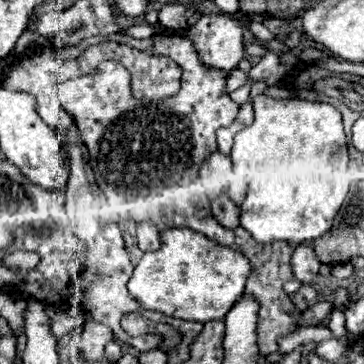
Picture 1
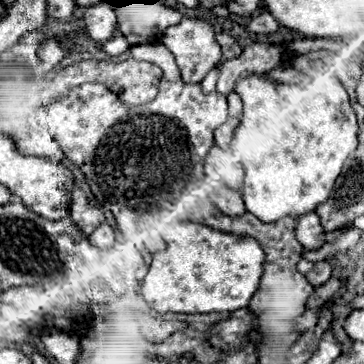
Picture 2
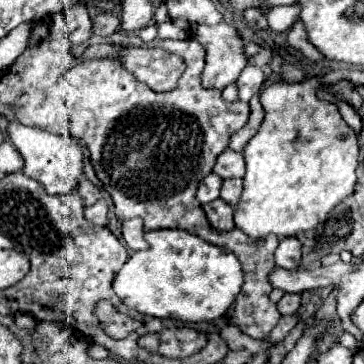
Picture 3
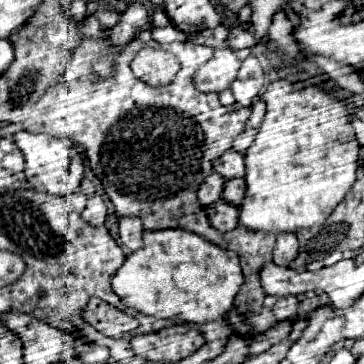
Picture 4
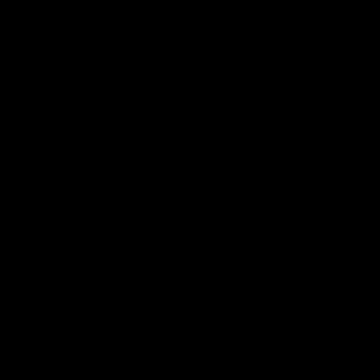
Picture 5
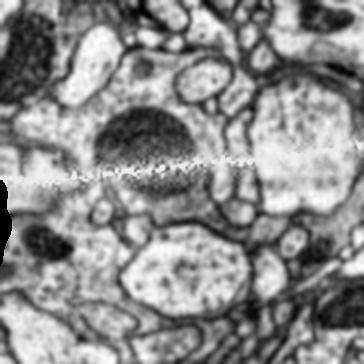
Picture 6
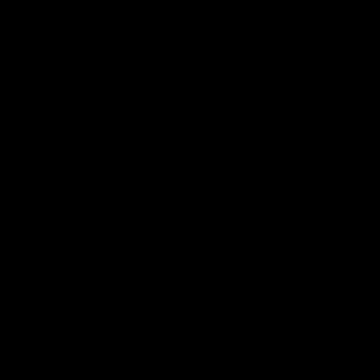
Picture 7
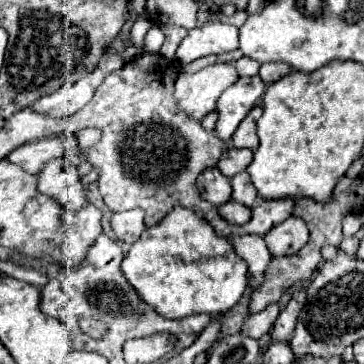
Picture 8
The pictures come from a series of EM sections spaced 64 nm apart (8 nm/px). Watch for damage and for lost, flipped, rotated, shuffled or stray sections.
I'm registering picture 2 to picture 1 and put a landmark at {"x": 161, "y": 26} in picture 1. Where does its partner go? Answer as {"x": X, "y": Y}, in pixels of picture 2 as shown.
{"x": 135, "y": 35}

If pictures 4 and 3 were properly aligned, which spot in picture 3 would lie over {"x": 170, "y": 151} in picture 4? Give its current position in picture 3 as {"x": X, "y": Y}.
{"x": 170, "y": 151}

